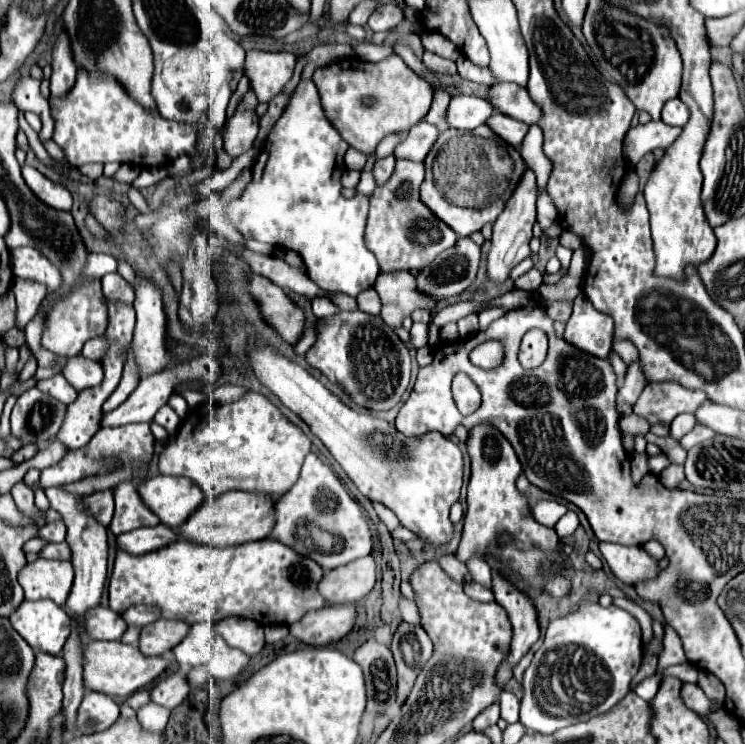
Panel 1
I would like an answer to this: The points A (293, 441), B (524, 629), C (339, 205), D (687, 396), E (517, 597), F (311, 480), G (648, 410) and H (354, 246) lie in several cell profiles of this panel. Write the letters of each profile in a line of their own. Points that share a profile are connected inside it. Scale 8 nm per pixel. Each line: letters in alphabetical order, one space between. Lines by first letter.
A
B E
C H
D G
F

